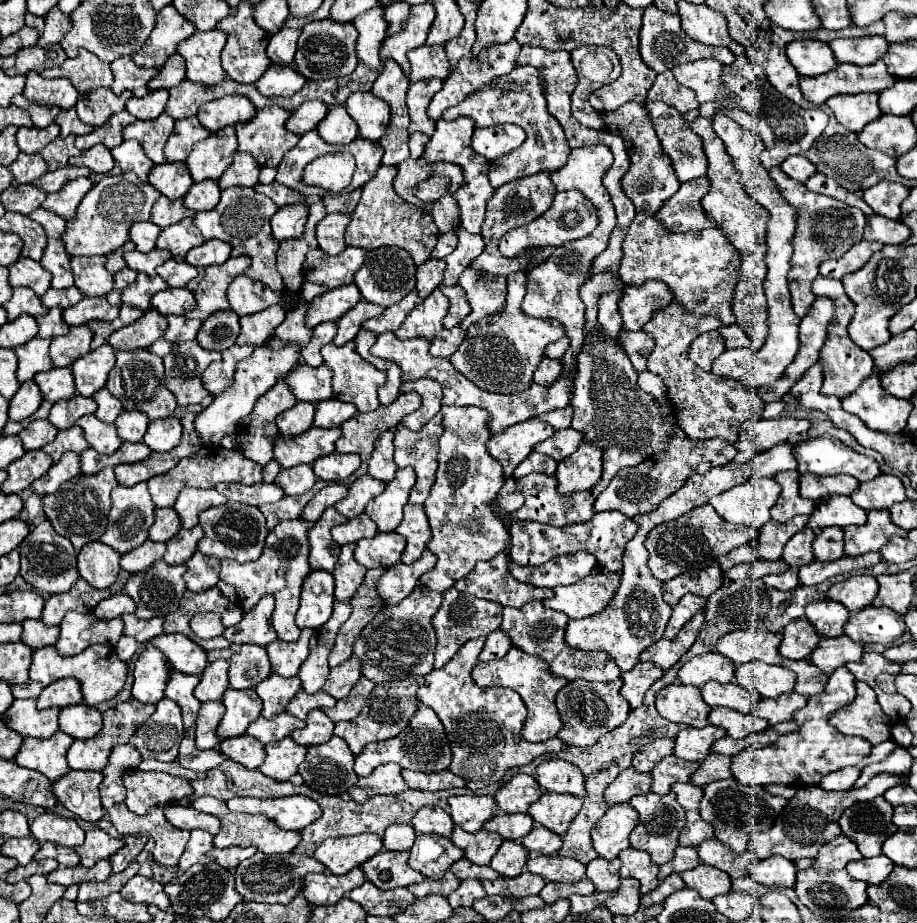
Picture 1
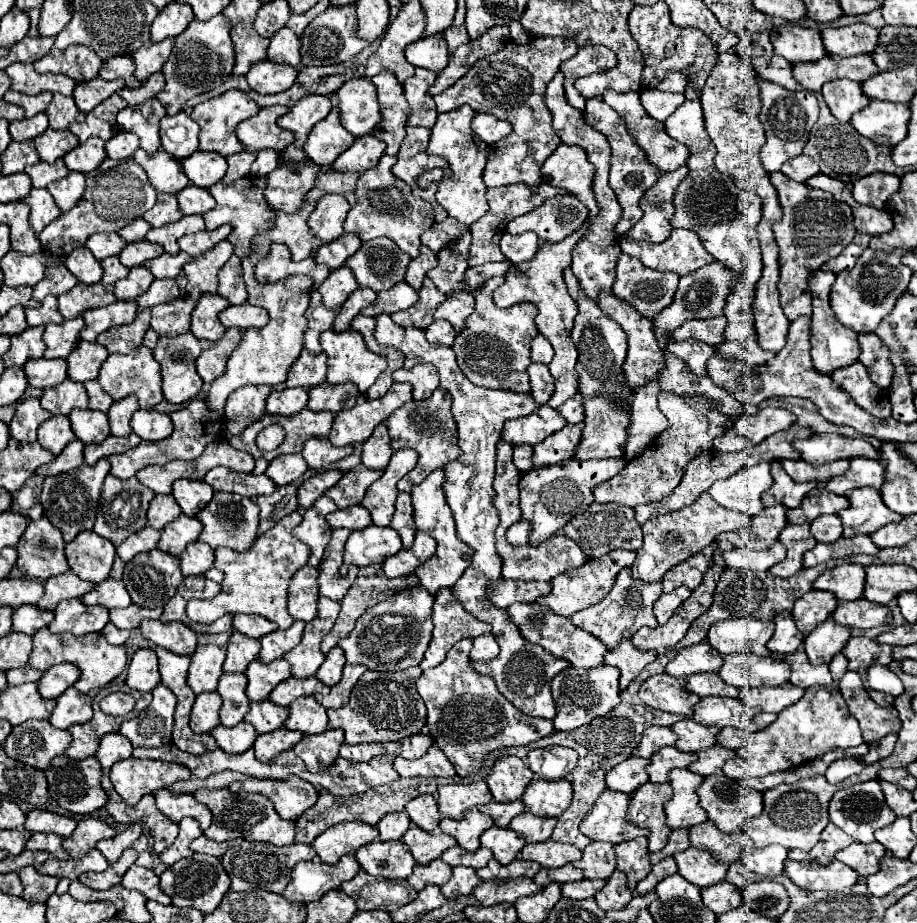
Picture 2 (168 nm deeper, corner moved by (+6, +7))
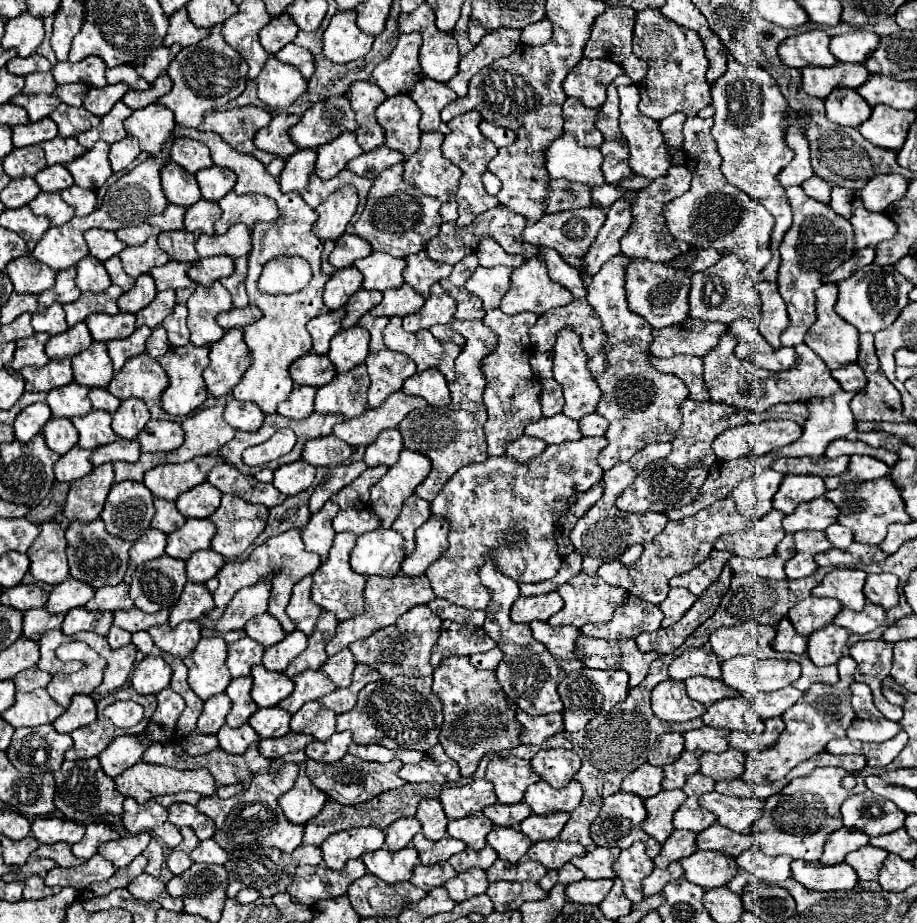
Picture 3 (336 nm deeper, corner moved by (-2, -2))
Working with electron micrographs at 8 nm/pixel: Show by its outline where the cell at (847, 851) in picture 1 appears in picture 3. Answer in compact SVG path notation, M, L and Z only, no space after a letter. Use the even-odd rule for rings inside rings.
M842 827L838 829L836 833L830 833L828 835L828 841L824 845L824 853L820 857L820 863L822 865L836 865L836 863L842 863L844 857L850 853L850 851L856 851L864 845L868 845L870 837L866 837L864 833L860 833L860 829L848 829L848 827Z

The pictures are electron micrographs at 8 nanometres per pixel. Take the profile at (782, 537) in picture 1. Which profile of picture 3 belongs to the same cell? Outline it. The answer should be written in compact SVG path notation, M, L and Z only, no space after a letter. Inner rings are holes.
M772 511L766 517L754 521L750 529L744 529L732 535L722 535L720 541L714 543L714 547L718 549L718 543L720 543L724 551L730 551L734 555L768 557L774 553L776 545L786 535L782 529L782 519L784 519L784 513Z

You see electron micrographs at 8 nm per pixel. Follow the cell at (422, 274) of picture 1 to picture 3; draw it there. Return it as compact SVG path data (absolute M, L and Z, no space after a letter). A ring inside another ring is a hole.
M420 251L412 257L408 257L406 261L408 261L408 267L404 269L404 281L410 287L418 289L424 297L430 295L430 287L434 283L438 283L440 279L444 279L452 273L452 265L436 263L432 259L428 259L426 251Z

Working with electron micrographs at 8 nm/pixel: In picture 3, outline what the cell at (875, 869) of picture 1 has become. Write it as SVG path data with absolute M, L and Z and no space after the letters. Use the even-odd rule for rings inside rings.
M866 845L864 849L848 853L846 863L854 867L854 871L858 873L858 877L862 881L874 881L874 879L878 879L878 873L880 873L886 857L888 857L888 853L884 849Z

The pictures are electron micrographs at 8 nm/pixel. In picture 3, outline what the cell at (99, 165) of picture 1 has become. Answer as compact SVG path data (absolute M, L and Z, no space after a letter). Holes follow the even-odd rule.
M100 141L92 149L88 149L84 155L80 155L78 159L66 165L76 185L80 185L82 189L98 191L106 183L106 179L112 175L112 167L108 161L108 149L110 145Z

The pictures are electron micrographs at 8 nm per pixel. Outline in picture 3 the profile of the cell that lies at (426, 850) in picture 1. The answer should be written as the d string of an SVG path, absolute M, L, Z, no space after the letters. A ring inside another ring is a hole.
M422 833L414 835L412 843L418 849L420 861L424 865L434 865L434 863L448 861L454 853L460 853L462 849L466 849L464 841L458 841L458 839L452 839L452 837L444 837L440 841L430 841Z

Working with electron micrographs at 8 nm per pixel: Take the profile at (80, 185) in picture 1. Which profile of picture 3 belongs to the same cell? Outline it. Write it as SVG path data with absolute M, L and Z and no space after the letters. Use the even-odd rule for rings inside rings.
M72 185L64 191L60 191L62 199L76 207L76 215L78 217L84 217L84 215L90 215L94 209L96 209L96 193L94 191L88 191L88 189L82 189L78 185Z

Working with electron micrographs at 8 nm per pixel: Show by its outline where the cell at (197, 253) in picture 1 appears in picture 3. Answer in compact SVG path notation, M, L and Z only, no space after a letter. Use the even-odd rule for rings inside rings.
M232 225L224 235L200 235L196 243L196 251L200 257L214 257L214 255L228 255L232 259L248 255L252 249L250 229L246 225Z

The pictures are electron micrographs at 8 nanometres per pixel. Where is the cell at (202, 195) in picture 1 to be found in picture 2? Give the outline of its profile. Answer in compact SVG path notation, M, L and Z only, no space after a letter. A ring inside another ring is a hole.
M194 184L178 192L178 206L182 214L206 214L214 208L214 198L206 188L196 188Z

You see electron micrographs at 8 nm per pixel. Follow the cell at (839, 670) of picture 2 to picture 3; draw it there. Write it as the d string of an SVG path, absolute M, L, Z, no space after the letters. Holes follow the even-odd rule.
M842 657L842 661L838 661L838 669L840 669L840 673L838 673L840 681L836 685L820 685L820 683L812 685L812 689L808 689L804 693L804 697L796 705L792 705L792 709L788 709L788 713L784 713L782 719L786 721L786 729L782 731L780 739L772 747L768 747L764 751L750 751L748 753L746 771L742 775L744 781L772 783L776 779L786 777L786 773L792 767L796 767L796 769L792 769L792 773L788 773L788 781L794 777L808 775L816 767L826 767L826 765L838 767L838 757L830 755L830 753L824 753L822 759L808 759L808 757L824 751L824 747L830 739L844 737L846 729L854 721L854 709L850 707L850 685L854 681L852 673L856 669L856 661L852 661L852 657Z

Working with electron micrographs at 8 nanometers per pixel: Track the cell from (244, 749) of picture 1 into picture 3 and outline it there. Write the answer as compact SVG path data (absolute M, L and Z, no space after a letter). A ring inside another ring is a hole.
M244 723L240 729L232 729L230 725L224 725L216 735L220 739L220 747L226 753L234 753L234 755L244 753L250 743L260 741L260 735L248 723Z

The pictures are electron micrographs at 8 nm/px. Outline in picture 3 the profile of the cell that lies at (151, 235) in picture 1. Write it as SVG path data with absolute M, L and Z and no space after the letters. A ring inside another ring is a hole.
M142 223L142 225L138 225L138 227L124 227L124 229L118 229L116 231L116 237L120 239L120 241L124 241L126 245L142 245L142 243L146 243L148 241L148 237L152 237L152 235L158 235L160 231L156 229L156 227L150 227L148 223Z

